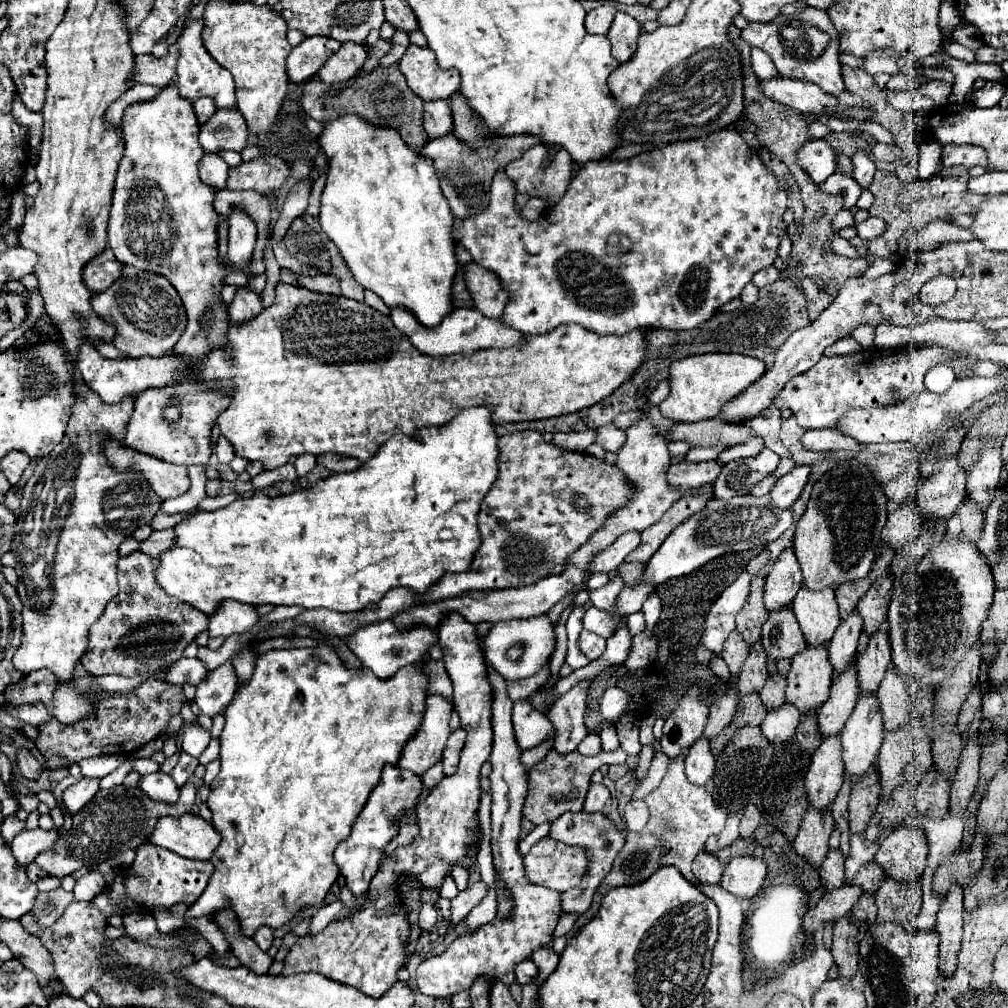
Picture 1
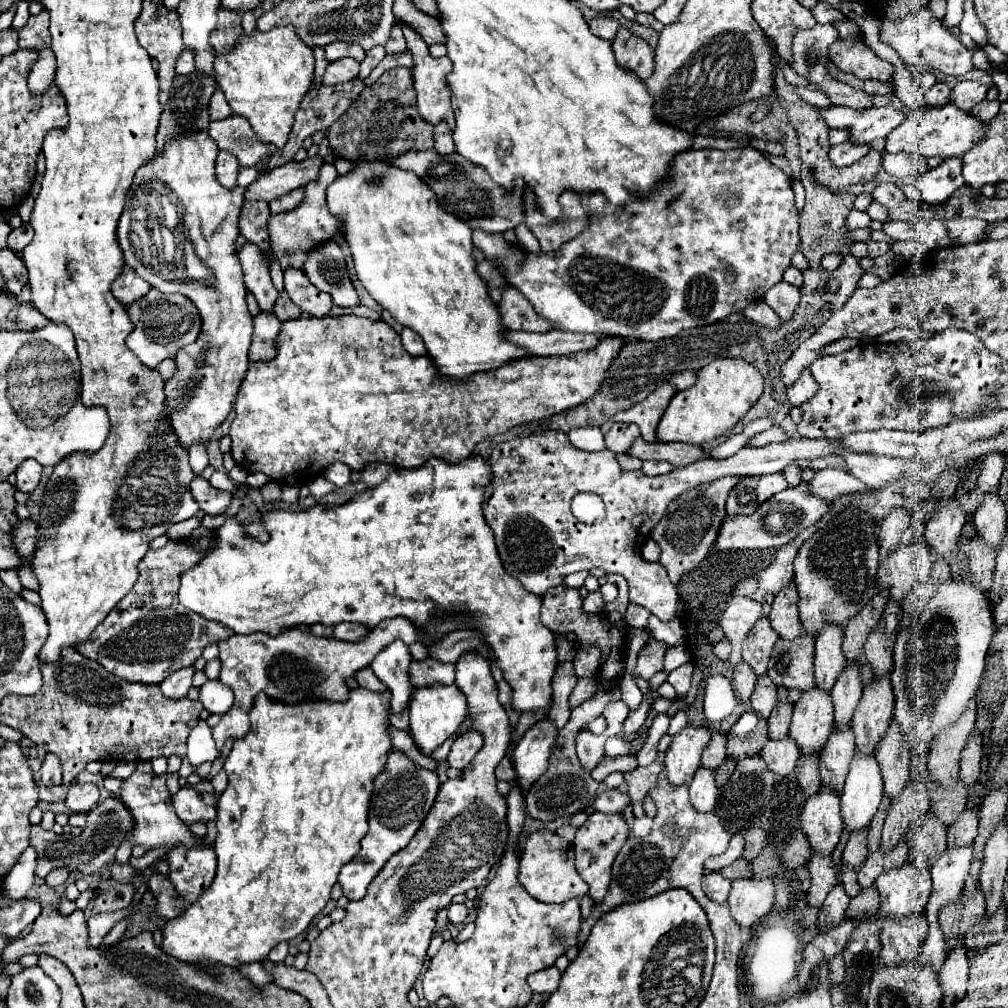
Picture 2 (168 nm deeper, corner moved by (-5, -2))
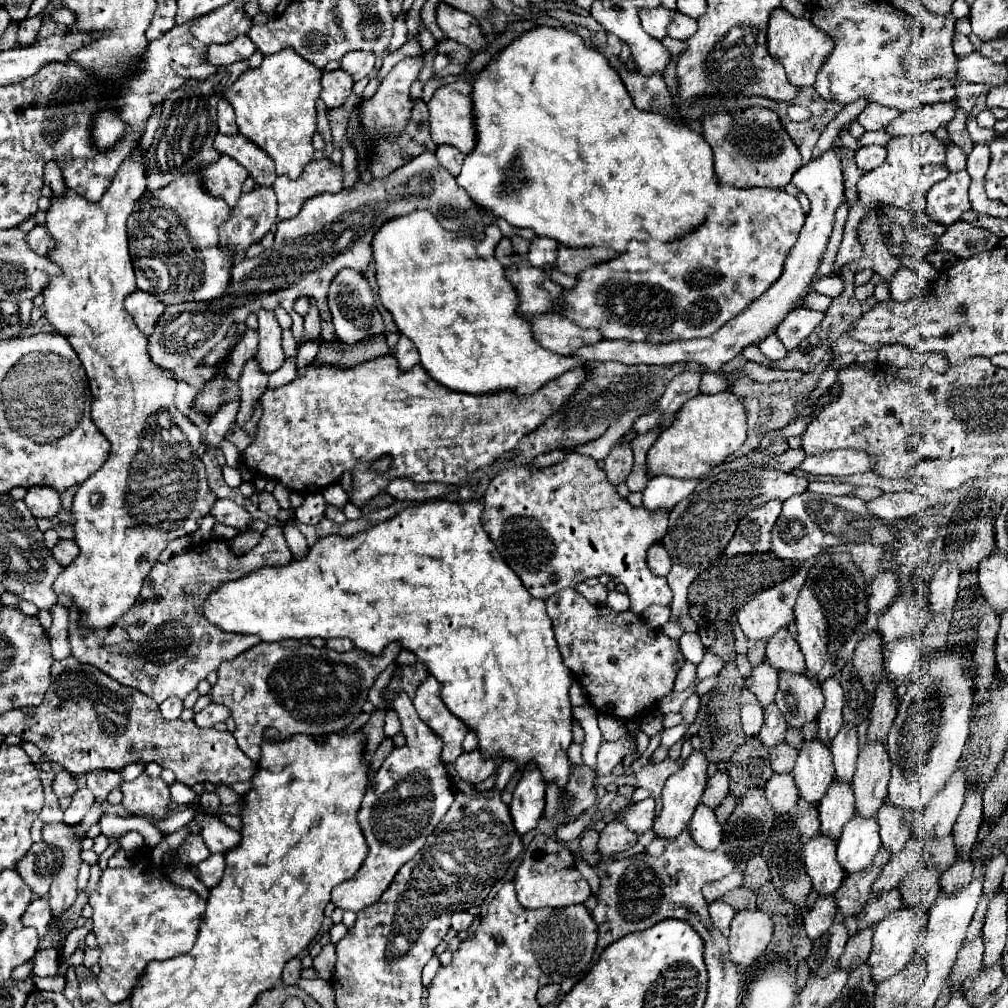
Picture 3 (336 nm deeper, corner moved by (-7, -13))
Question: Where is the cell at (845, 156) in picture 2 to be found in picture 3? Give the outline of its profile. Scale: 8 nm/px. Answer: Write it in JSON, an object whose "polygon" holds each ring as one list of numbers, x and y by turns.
{"polygon":[[882,145,860,147,858,151,854,151,854,163,856,163,862,171,876,169,878,165,882,165,884,159,886,159,886,151,884,151]]}

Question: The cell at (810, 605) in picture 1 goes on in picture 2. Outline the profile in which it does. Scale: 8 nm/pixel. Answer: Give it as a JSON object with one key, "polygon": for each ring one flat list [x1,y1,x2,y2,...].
{"polygon":[[824,626,820,636,816,638,814,672,816,672,816,686,820,690,830,692,836,684,836,676,840,676,844,668,844,654,840,648,842,636,844,636,844,630]]}

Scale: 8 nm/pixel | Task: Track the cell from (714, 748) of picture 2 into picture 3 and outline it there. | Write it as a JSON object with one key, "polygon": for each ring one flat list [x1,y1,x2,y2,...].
{"polygon":[[716,771,708,779,708,785,706,785,704,795,702,795,702,803,710,805,710,807,716,807,726,795,728,795,728,773,726,771]]}

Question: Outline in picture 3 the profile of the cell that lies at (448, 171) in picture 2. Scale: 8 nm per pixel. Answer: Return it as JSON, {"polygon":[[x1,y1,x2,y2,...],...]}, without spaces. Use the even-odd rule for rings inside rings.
{"polygon":[[424,153,410,159,398,171,392,171,384,179,372,179,370,183,358,181,350,189,340,193,322,193,304,201,300,213,292,219,278,223,276,239,264,257,238,259,232,267,230,291,218,303,180,303,166,307,164,315,154,325,154,331,148,335,148,355,150,359,170,371,174,379,182,379,194,387,202,387,206,379,214,377,210,369,198,369,202,359,226,337,226,331,232,323,238,323,238,335,246,331,246,315,256,313,258,307,276,309,284,305,292,313,292,301,300,295,314,297,320,307,321,337,325,340,336,338,331,314,326,303,326,287,330,279,344,269,366,271,372,261,370,239,374,231,386,223,386,219,408,215,410,211,426,209,430,211,444,229,452,233,474,233,474,225,498,225,504,237,520,235,528,241,536,237,530,229,510,227,504,219,494,217,490,211,476,207,468,193,458,187,456,177,446,171,434,157,434,153],[440,203,440,215,438,215]]}

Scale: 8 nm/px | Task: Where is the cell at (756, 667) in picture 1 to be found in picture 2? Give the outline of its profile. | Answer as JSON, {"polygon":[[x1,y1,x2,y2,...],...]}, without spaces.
{"polygon":[[764,674,764,676,760,676,758,678,758,682,756,682,756,690,754,690,754,694,752,694,752,710,760,716,760,718,764,718,764,720,768,720,768,716,772,714,772,710,776,708,776,702,778,702,778,696,776,696,778,692,776,692,776,686,772,684,772,680]]}

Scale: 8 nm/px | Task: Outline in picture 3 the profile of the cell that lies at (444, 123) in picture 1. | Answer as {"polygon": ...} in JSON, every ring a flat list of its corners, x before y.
{"polygon":[[440,145,440,147,436,149,436,159,438,159,438,163,440,163,444,169,448,169,452,175,458,175,458,171,460,171,460,167,462,167,464,155,458,153,458,149,452,147,452,145]]}

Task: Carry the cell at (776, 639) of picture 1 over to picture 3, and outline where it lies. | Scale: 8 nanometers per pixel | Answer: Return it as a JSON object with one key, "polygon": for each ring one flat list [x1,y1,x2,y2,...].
{"polygon":[[782,671,774,703,780,707,786,723,800,729,806,721,818,717,818,711,824,707,824,695,818,681,806,673]]}

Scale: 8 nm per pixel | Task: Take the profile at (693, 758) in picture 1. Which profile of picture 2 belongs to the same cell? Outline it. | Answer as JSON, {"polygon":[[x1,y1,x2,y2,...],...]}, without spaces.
{"polygon":[[700,768,700,772,696,772,696,776,690,782,690,804,698,810,698,812,712,812,714,804,716,804,716,782,714,782,714,774,708,768]]}

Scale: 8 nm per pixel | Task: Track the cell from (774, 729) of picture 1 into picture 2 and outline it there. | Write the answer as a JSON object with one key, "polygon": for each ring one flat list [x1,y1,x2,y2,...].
{"polygon":[[792,738,768,740,768,744,762,750,762,758,774,774,784,778,796,768,796,760,800,758,800,752]]}

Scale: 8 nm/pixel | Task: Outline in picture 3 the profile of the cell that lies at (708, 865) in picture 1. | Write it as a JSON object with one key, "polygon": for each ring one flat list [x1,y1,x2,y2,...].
{"polygon":[[716,899,716,901,710,903,712,923,714,923,714,927,718,927,720,931,726,931,726,929,728,929,728,925,730,925,734,913,736,913,736,911,734,911,728,903,724,903,722,899]]}

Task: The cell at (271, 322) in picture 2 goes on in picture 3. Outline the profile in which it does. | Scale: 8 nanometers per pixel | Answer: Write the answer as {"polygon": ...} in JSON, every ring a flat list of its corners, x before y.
{"polygon":[[252,357,244,363,240,379,238,379,238,385,242,389,242,397,240,397,242,401,240,401,240,411,238,411,236,423,240,427,250,419,250,413,254,409,254,403,256,403,258,395,262,395,262,391,268,387,268,377,270,375,260,369,256,357]]}

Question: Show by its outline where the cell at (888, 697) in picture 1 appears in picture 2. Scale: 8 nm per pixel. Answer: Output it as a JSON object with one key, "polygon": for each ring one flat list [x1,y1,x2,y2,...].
{"polygon":[[890,722,890,728,878,746,876,760,882,772,884,796,890,800,896,800,896,796,900,796,908,780,910,752,908,752,908,746,904,742,900,728,894,722]]}

